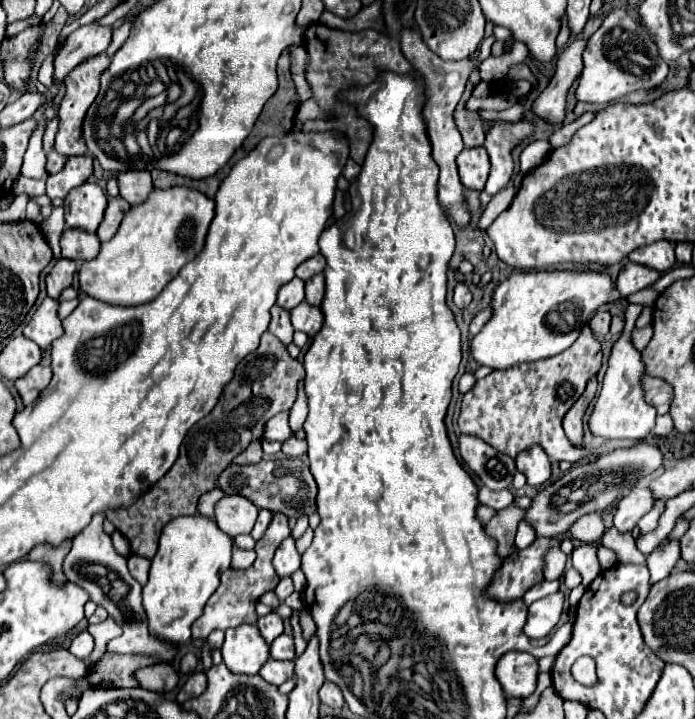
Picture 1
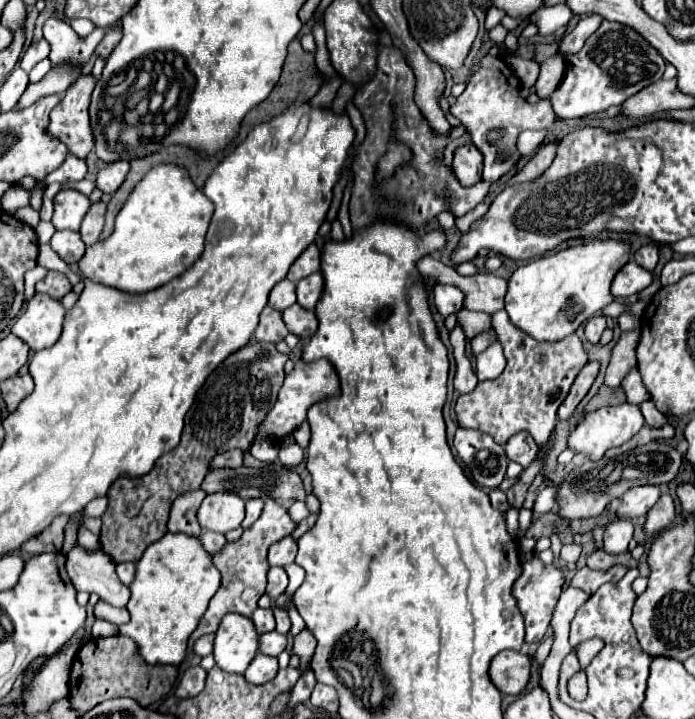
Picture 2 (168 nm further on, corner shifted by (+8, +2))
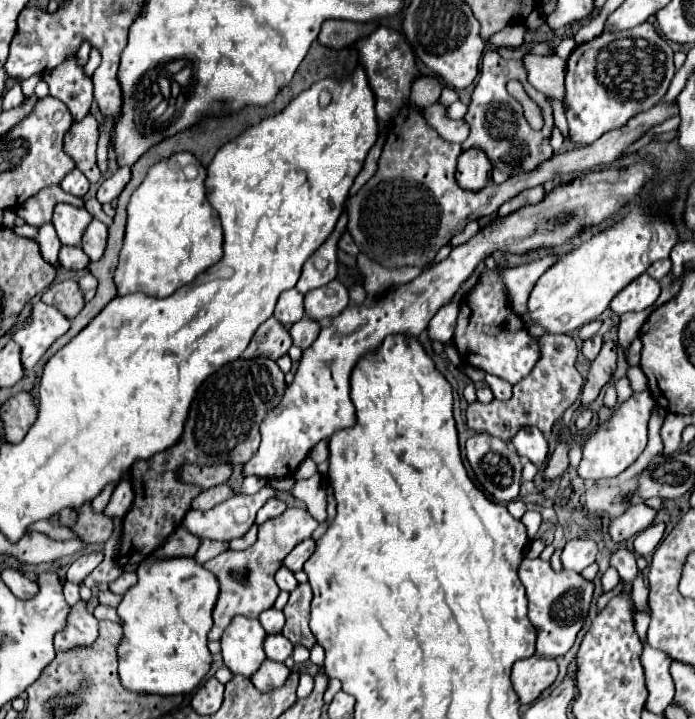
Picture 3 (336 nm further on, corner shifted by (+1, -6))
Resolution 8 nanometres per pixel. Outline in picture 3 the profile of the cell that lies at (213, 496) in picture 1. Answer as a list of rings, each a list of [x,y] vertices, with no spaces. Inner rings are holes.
[[[182,525],[172,533],[172,537],[166,541],[166,545],[162,545],[162,549],[158,549],[158,557],[192,557],[200,547],[200,537],[192,535],[188,529],[184,529]]]

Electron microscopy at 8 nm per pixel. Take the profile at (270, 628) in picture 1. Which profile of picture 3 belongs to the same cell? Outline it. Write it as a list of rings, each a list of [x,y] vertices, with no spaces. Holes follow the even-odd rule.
[[[266,609],[260,613],[260,623],[266,633],[280,633],[284,627],[284,613],[278,609]]]

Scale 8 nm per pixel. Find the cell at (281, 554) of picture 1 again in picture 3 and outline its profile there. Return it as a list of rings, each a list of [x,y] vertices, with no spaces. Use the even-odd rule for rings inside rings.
[[[306,539],[300,545],[296,545],[284,559],[284,567],[288,567],[290,571],[302,571],[302,565],[310,559],[310,555],[314,553],[314,541]]]

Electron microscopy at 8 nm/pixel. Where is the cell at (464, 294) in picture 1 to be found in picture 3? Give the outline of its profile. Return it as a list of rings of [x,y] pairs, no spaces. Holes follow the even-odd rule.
[[[450,301],[448,305],[444,305],[428,323],[430,337],[442,343],[448,343],[454,335],[458,315],[460,315],[460,301]]]

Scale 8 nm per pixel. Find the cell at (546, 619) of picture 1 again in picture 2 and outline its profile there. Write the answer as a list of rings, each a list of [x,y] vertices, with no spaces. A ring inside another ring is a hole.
[[[523,557],[521,567],[523,567],[521,577],[513,585],[513,597],[515,597],[517,605],[519,605],[521,615],[525,617],[525,627],[527,627],[525,641],[527,643],[539,643],[539,641],[543,641],[543,637],[545,637],[545,633],[549,629],[555,605],[557,605],[559,595],[561,595],[563,585],[565,585],[565,575],[563,575],[563,571],[559,567],[541,563],[539,557]]]

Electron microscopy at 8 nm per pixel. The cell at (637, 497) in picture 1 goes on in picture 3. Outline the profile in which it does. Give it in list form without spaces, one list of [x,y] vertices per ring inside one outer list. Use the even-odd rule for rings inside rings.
[[[618,549],[618,551],[612,553],[612,557],[610,557],[610,567],[614,567],[624,581],[628,581],[628,583],[634,581],[636,573],[638,573],[634,551],[630,551],[630,549]]]

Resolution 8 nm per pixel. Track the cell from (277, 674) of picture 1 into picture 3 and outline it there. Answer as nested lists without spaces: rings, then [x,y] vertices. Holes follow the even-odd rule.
[[[266,659],[260,669],[250,677],[250,681],[254,683],[254,687],[262,693],[266,691],[272,691],[272,689],[278,689],[286,683],[290,675],[290,669],[284,665],[284,663],[274,663],[270,659]]]

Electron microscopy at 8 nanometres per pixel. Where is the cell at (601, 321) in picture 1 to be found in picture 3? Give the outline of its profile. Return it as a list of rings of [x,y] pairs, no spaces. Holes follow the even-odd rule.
[[[594,335],[594,337],[586,339],[586,341],[584,341],[584,345],[582,345],[582,353],[586,355],[586,359],[594,361],[594,359],[598,357],[600,349],[602,349],[602,343],[604,343],[604,339],[602,339],[600,335]]]

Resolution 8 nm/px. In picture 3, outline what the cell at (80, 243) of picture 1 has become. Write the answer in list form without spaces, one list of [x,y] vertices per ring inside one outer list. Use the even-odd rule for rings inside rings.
[[[64,245],[64,247],[60,249],[60,265],[62,265],[62,267],[80,271],[80,269],[86,269],[88,263],[90,263],[90,259],[88,259],[88,255],[82,251],[82,247],[68,247],[68,245]]]

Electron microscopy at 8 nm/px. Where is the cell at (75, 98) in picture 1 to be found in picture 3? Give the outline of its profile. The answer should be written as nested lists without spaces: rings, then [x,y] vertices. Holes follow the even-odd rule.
[[[88,113],[82,121],[74,121],[64,135],[64,151],[74,159],[76,167],[86,175],[90,183],[102,179],[96,161],[96,145],[98,145],[98,121],[94,119],[92,113]]]

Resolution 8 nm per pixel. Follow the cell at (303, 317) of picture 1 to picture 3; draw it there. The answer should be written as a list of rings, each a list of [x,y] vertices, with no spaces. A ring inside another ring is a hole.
[[[302,317],[300,321],[296,321],[290,327],[290,335],[292,335],[292,341],[296,347],[308,349],[316,341],[316,337],[320,335],[320,323],[310,321],[310,317]]]

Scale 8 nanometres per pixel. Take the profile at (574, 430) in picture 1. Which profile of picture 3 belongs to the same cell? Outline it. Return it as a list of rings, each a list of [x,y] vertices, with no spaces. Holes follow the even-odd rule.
[[[606,341],[602,345],[600,355],[590,365],[590,373],[586,377],[586,385],[584,385],[582,395],[580,395],[580,407],[582,409],[586,409],[598,397],[600,389],[612,379],[614,369],[616,369],[616,343]]]

